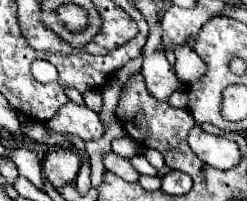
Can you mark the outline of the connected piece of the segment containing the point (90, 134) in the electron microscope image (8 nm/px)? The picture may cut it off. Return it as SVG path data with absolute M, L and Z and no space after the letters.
M67 102L65 106L61 106L59 112L47 122L47 126L57 132L79 136L83 142L103 136L99 116L87 106L77 106L75 102Z

